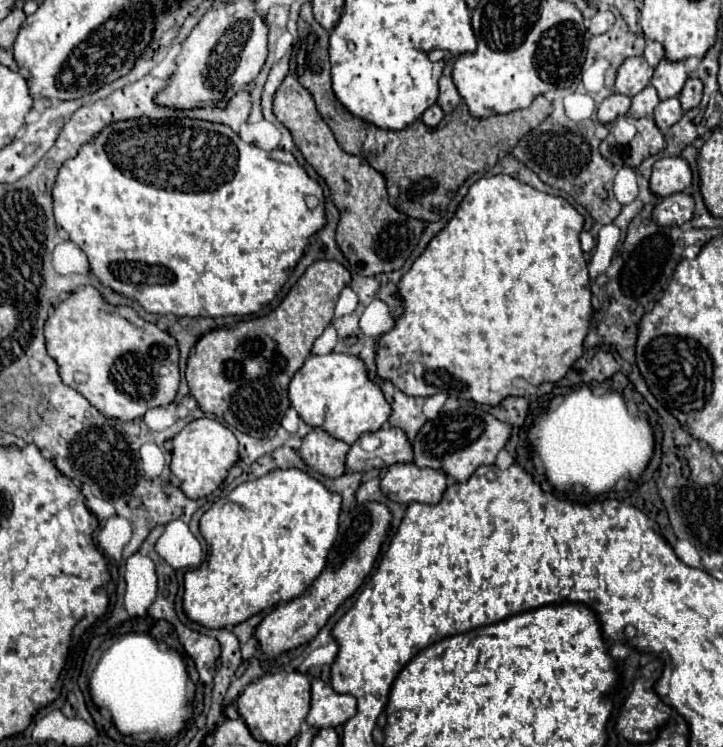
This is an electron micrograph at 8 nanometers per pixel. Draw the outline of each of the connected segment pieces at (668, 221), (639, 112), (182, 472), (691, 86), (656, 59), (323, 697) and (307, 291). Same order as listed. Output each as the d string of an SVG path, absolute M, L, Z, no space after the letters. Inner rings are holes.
M674 193L670 197L660 199L660 203L652 211L652 219L660 226L673 226L690 221L694 213L694 201L686 193Z
M648 85L648 87L644 87L638 95L634 95L632 97L632 105L630 105L630 109L628 109L628 113L632 115L632 117L648 117L648 115L652 115L652 111L654 111L654 107L658 105L658 95L656 95L656 89L652 87L652 85Z
M194 419L172 439L170 471L178 477L180 489L190 499L210 495L226 477L228 469L238 461L238 441L234 433L216 419Z
M690 77L678 97L680 97L680 103L682 103L684 111L696 107L700 103L700 99L702 99L702 81Z
M656 41L648 43L646 49L644 49L644 59L650 63L650 67L656 67L656 65L660 63L660 59L664 59L664 49L662 49L662 45L656 43Z
M312 679L312 703L306 723L316 729L338 727L356 713L356 699L352 695L336 693L322 679Z
M316 261L290 287L282 303L268 315L240 321L236 327L224 327L224 329L214 329L204 333L194 345L186 361L186 381L190 393L198 401L198 407L204 413L216 415L218 419L224 419L228 425L256 439L272 437L280 427L280 419L284 411L290 407L288 383L292 375L302 367L306 357L310 355L316 337L322 335L322 331L330 325L338 295L348 283L350 283L350 273L344 265L340 265L338 261Z

